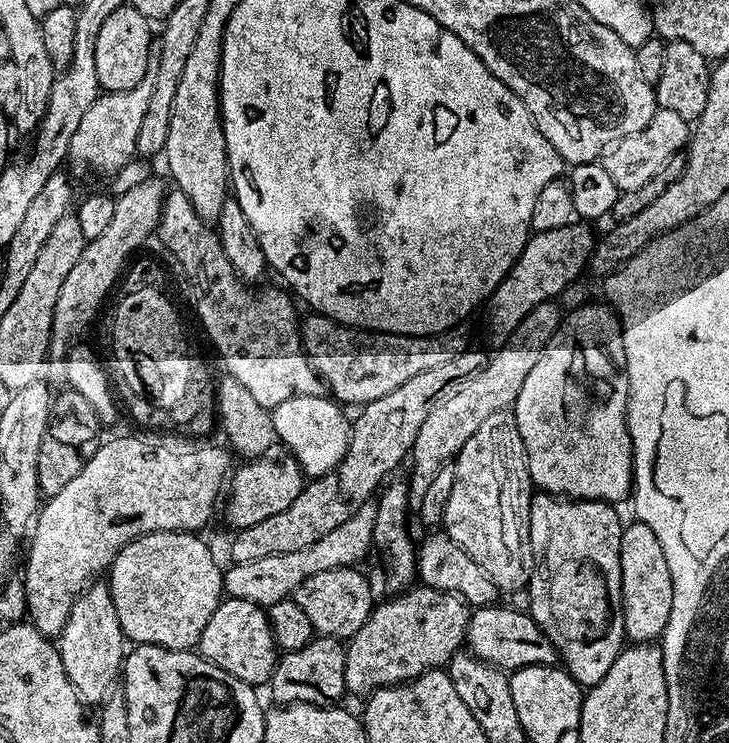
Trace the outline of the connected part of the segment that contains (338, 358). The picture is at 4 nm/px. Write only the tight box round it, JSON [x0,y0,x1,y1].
[300,314,472,406]

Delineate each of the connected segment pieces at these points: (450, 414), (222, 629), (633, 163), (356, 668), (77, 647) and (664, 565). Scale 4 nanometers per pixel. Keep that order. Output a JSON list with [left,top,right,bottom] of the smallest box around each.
[[407,301,562,509],[198,598,278,686],[602,107,690,193],[346,586,469,694],[58,582,126,706],[620,522,674,642]]

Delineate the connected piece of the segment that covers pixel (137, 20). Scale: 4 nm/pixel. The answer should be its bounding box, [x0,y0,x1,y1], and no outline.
[94,2,154,93]

